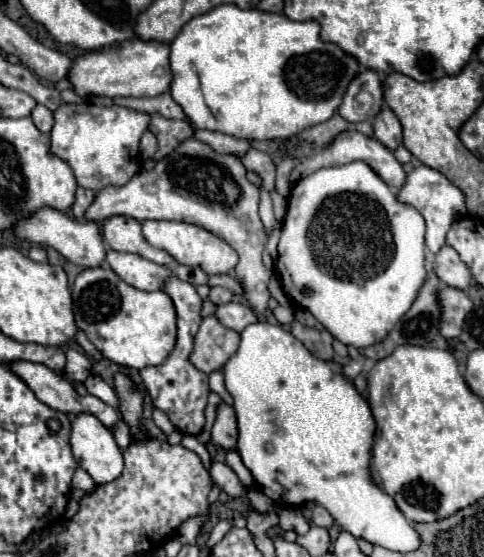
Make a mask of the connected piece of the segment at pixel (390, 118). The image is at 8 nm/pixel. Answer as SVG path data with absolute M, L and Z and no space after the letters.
M384 108L374 120L374 138L386 148L396 150L402 144L402 126L390 108Z

